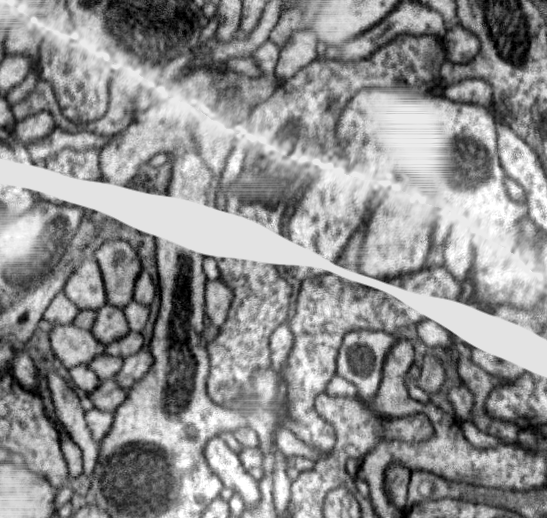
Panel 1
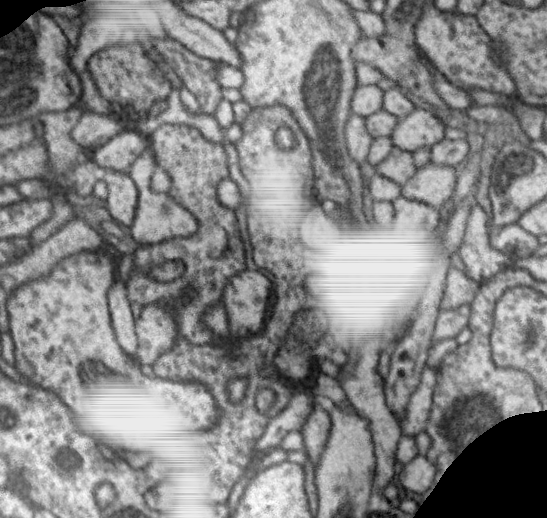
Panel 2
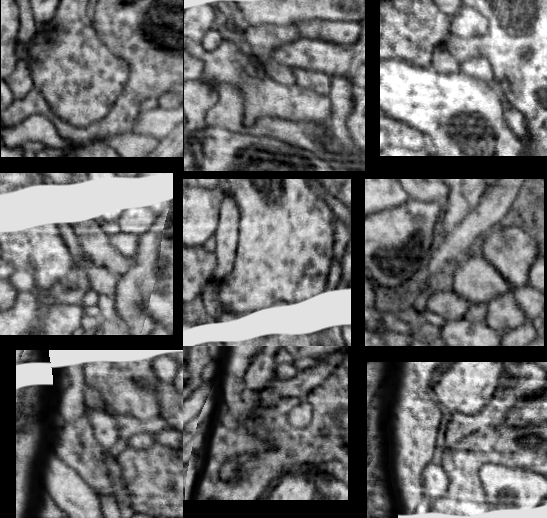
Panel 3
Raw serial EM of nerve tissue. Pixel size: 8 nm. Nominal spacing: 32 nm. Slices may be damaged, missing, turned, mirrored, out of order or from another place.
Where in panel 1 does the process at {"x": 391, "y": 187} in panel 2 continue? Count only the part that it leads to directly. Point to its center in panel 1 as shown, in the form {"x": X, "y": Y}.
{"x": 138, "y": 316}

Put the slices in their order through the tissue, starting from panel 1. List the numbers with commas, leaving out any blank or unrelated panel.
1, 3, 2

